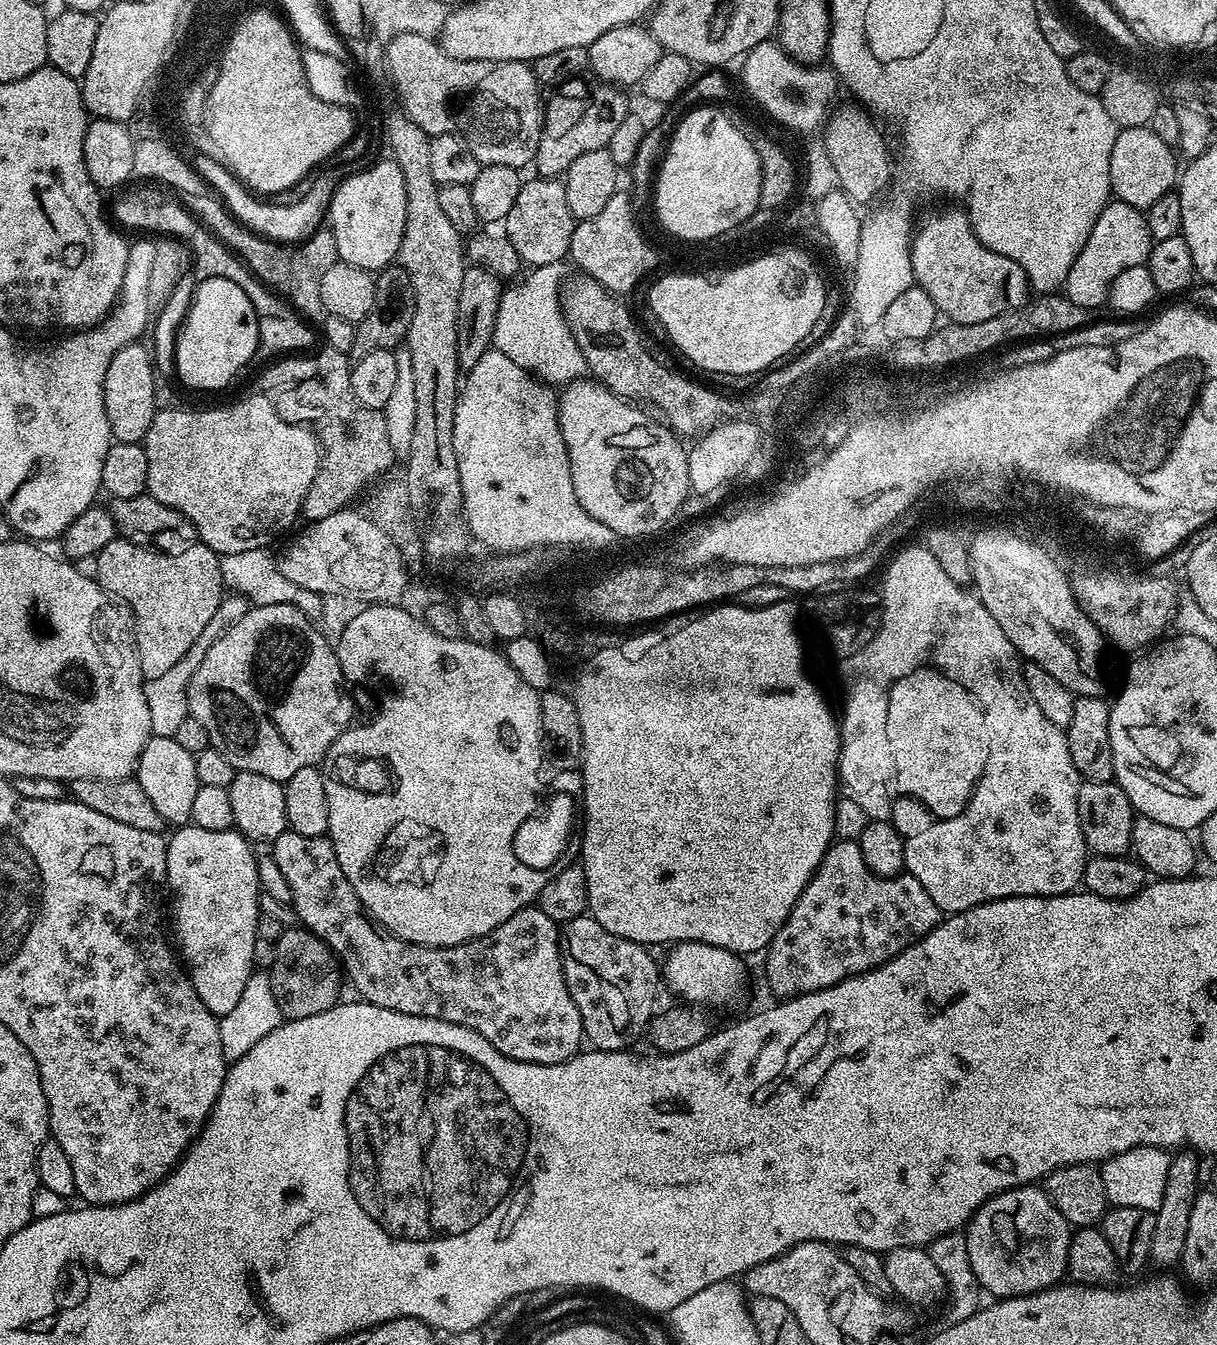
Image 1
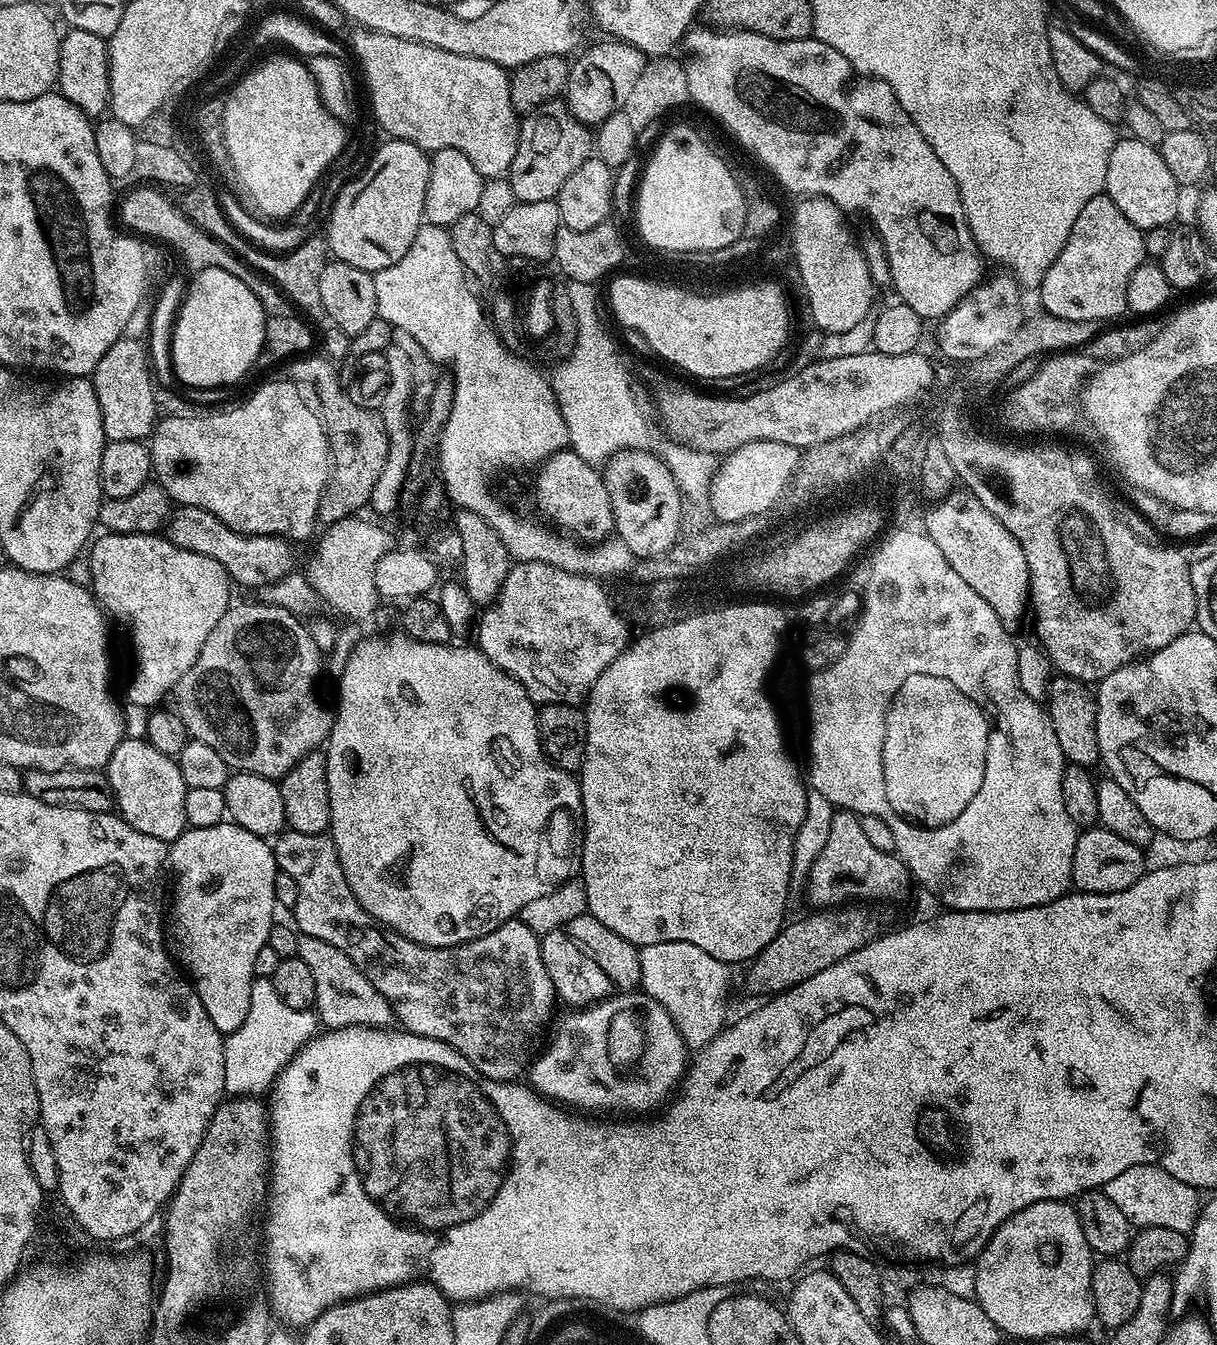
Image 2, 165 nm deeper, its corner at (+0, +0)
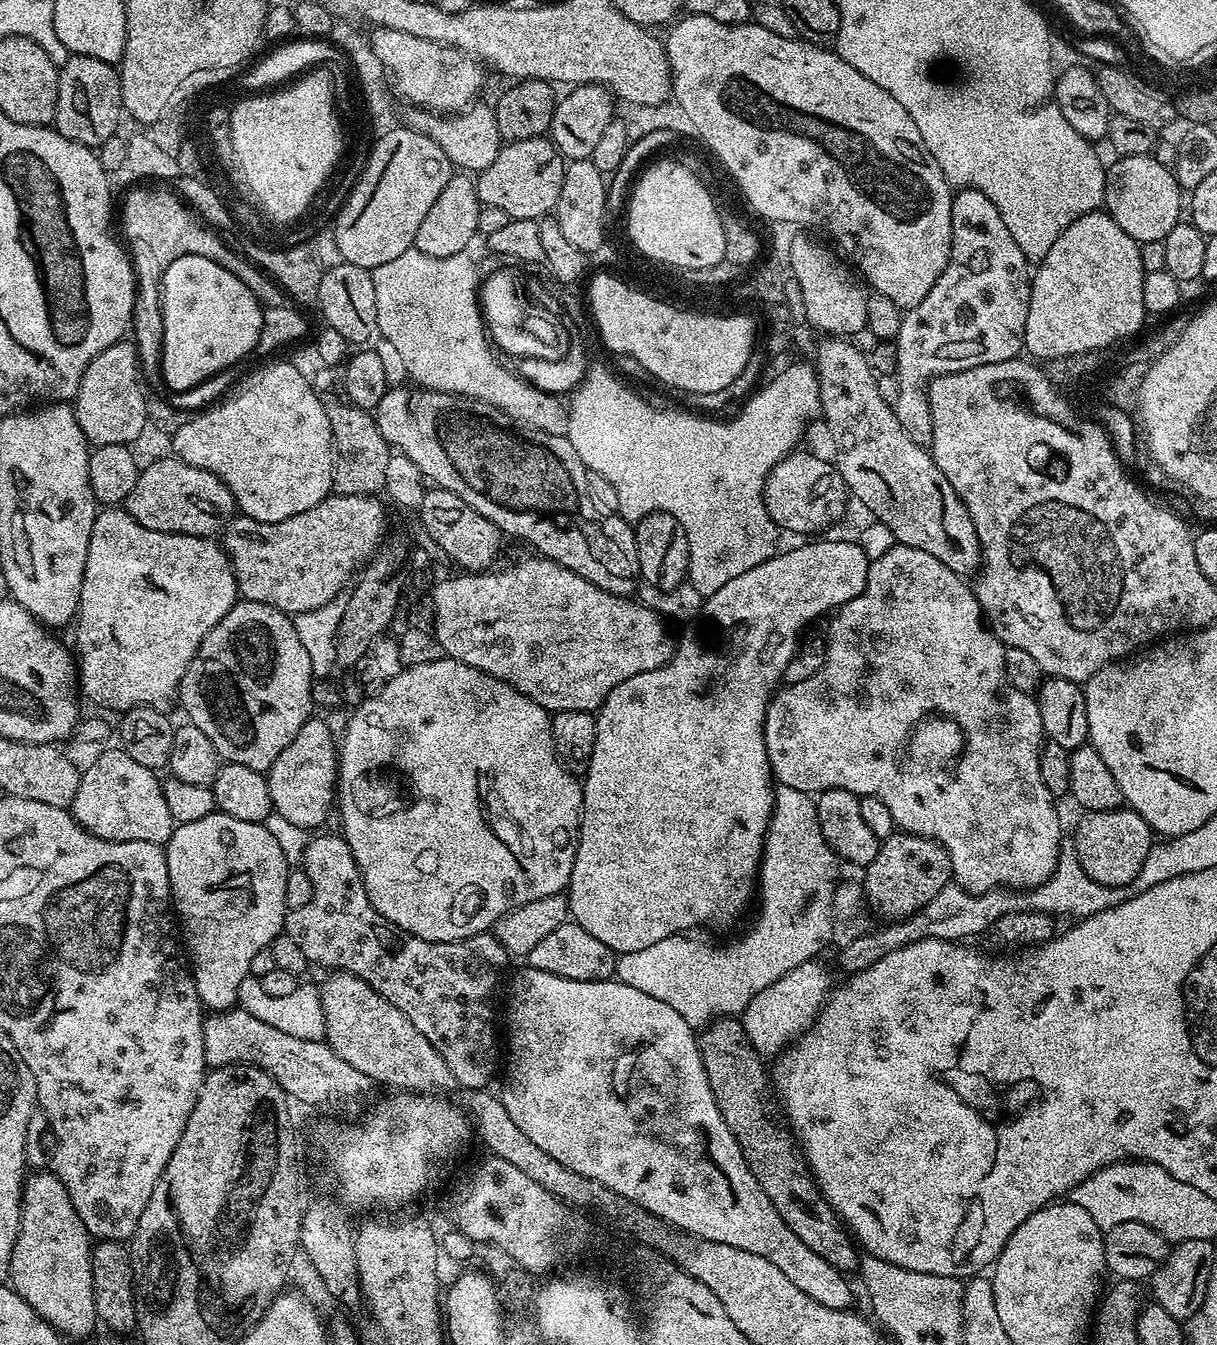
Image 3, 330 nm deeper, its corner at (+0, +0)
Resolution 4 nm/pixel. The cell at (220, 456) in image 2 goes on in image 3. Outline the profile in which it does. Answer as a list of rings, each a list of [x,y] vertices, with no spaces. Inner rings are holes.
[[[272,364],[249,388],[241,390],[237,396],[229,398],[225,404],[216,404],[213,408],[208,408],[205,412],[200,412],[191,417],[181,429],[170,436],[172,442],[171,451],[179,456],[190,466],[198,466],[202,470],[206,470],[210,474],[214,474],[220,479],[230,490],[230,494],[234,494],[234,502],[236,503],[239,515],[249,516],[258,522],[282,522],[286,518],[294,518],[294,514],[302,514],[302,510],[310,510],[314,506],[318,506],[318,502],[322,502],[332,492],[332,431],[330,430],[330,422],[326,418],[326,410],[321,393],[316,393],[312,389],[312,384],[295,368],[292,364]]]

